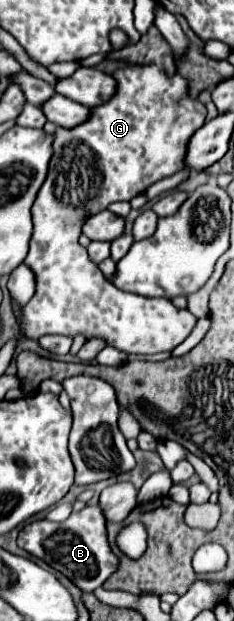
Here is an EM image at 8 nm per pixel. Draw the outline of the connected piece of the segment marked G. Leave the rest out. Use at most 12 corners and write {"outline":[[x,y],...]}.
{"outline":[[156,64],[56,128],[22,334],[174,350],[196,318],[106,282],[80,222],[180,172],[206,108]]}

